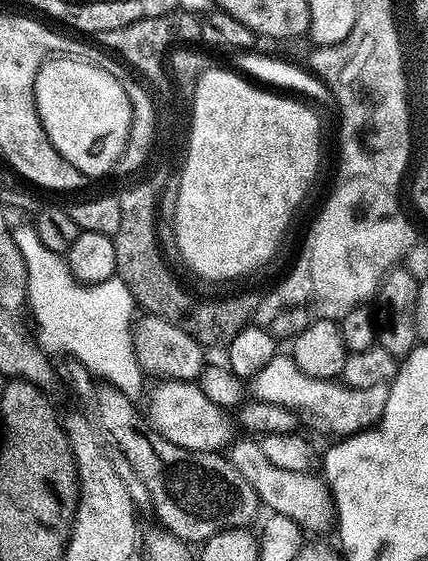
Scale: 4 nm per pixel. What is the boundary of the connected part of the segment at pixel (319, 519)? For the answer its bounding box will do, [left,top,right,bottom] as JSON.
[228,437,334,531]

